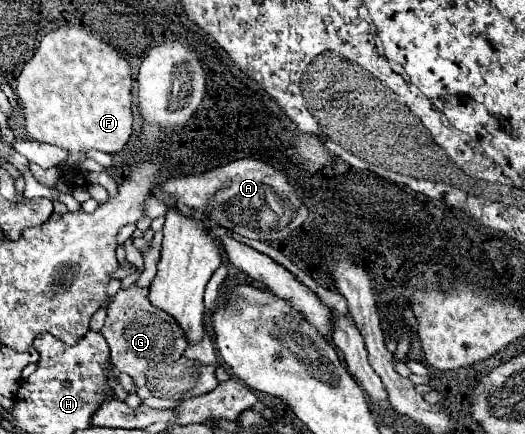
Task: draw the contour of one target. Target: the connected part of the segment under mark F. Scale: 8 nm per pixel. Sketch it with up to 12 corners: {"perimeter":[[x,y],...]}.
{"perimeter":[[84,26],[46,34],[18,76],[22,136],[120,152],[128,60]]}

